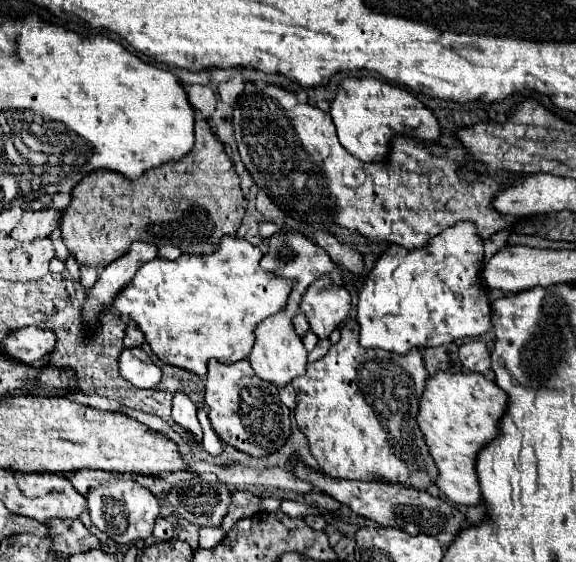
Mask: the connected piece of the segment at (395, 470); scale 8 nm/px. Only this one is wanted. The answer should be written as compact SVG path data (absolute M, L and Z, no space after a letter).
M351 319L341 327L339 343L331 345L329 353L307 365L305 375L293 379L297 393L295 419L299 429L307 435L311 453L315 455L323 473L341 479L381 479L389 483L403 483L415 489L435 489L437 469L427 453L423 437L419 433L415 415L417 403L423 395L427 381L427 369L423 365L421 349L411 349L405 355L375 353L359 345L359 321Z

